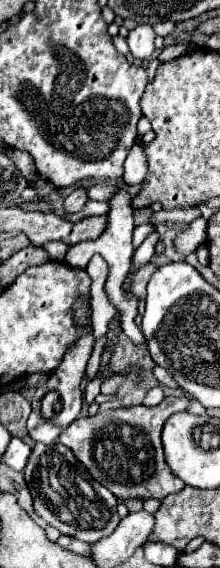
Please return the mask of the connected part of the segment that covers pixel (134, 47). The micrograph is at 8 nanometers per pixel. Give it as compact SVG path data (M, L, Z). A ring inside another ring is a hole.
M147 23L137 25L127 35L127 45L131 49L131 55L135 55L139 59L149 59L149 55L153 53L153 41L155 41L155 31Z

